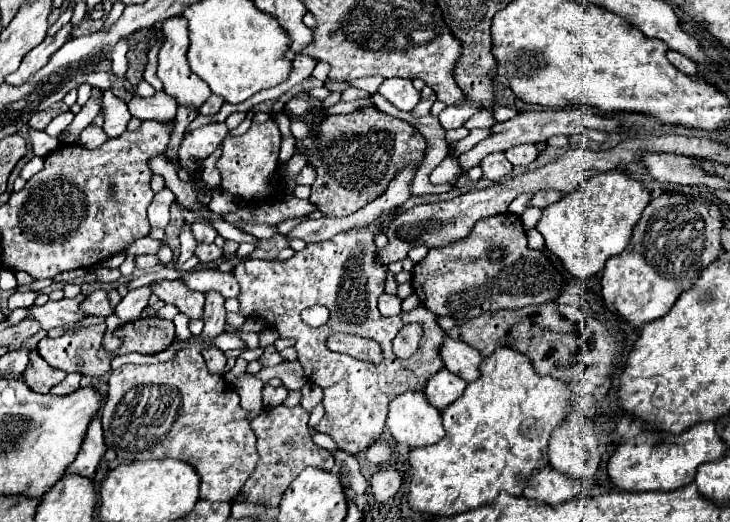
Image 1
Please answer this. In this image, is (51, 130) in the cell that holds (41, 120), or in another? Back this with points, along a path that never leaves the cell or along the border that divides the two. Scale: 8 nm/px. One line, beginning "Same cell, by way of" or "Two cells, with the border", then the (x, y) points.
Two cells, with the border (45, 131), (46, 126), (58, 114), (67, 112), (69, 109)

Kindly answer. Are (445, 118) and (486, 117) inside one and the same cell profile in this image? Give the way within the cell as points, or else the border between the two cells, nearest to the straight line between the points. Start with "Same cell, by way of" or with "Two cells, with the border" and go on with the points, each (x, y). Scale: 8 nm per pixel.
Two cells, with the border (464, 126), (464, 124), (475, 114), (475, 111), (480, 107)

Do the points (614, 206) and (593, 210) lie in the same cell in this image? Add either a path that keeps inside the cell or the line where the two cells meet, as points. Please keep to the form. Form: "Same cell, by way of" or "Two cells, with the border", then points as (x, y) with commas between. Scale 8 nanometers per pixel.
Same cell, by way of (603, 210)

